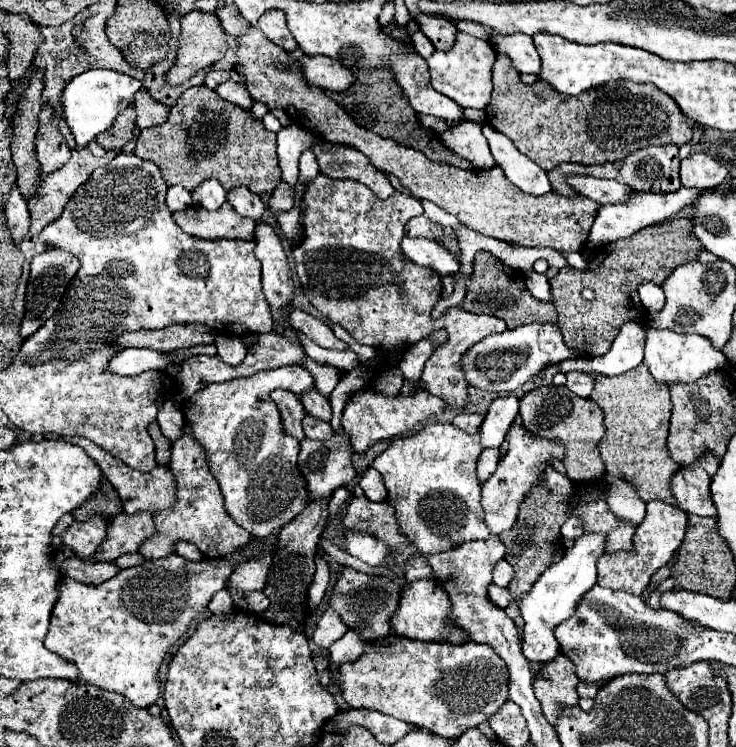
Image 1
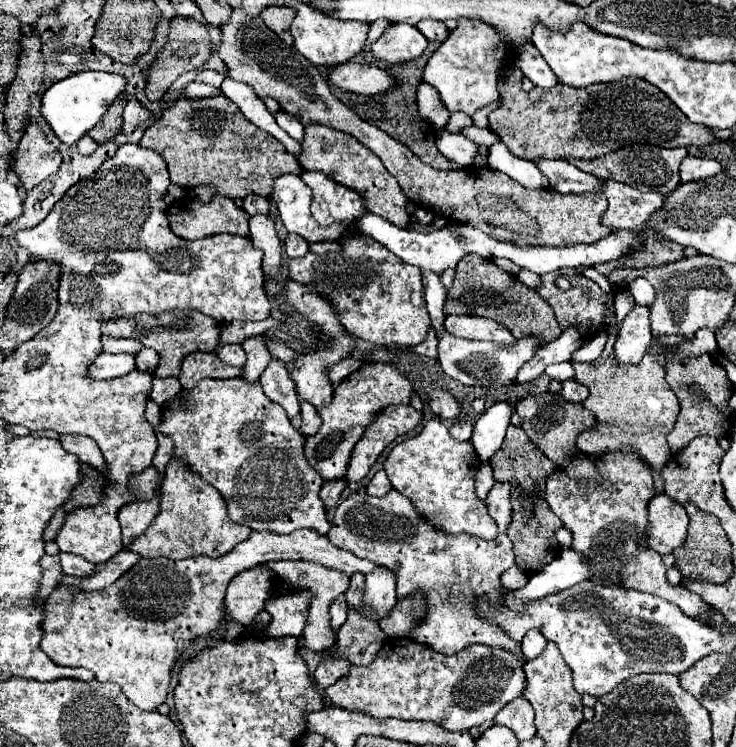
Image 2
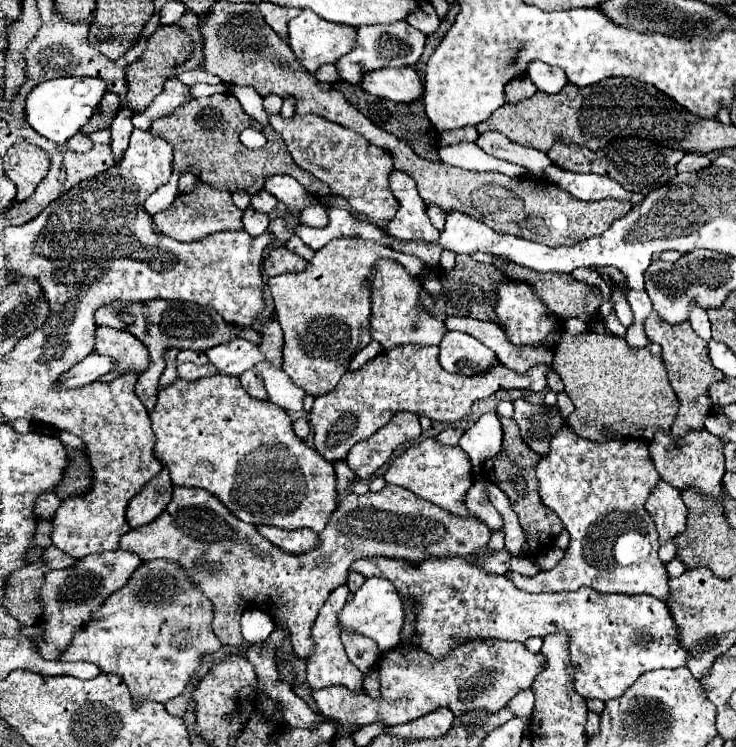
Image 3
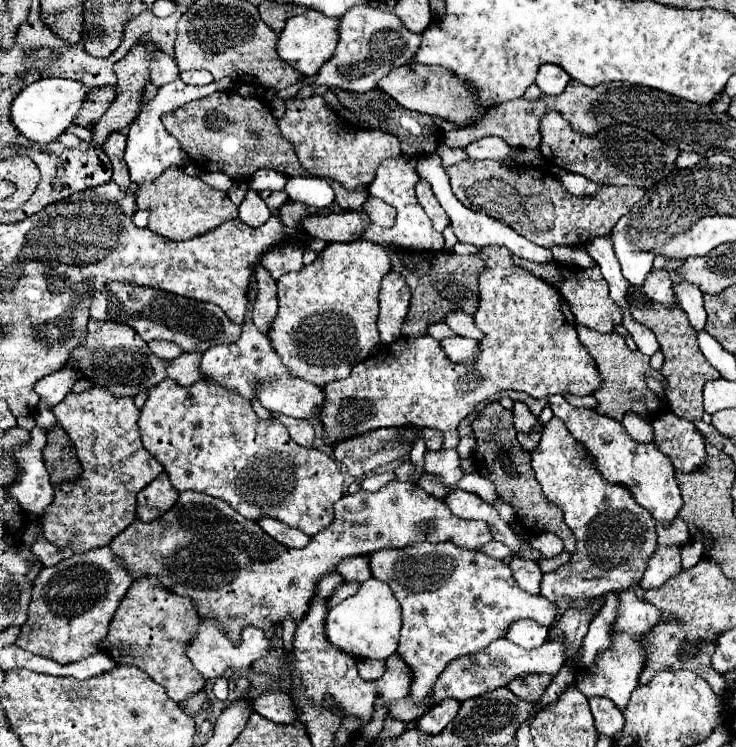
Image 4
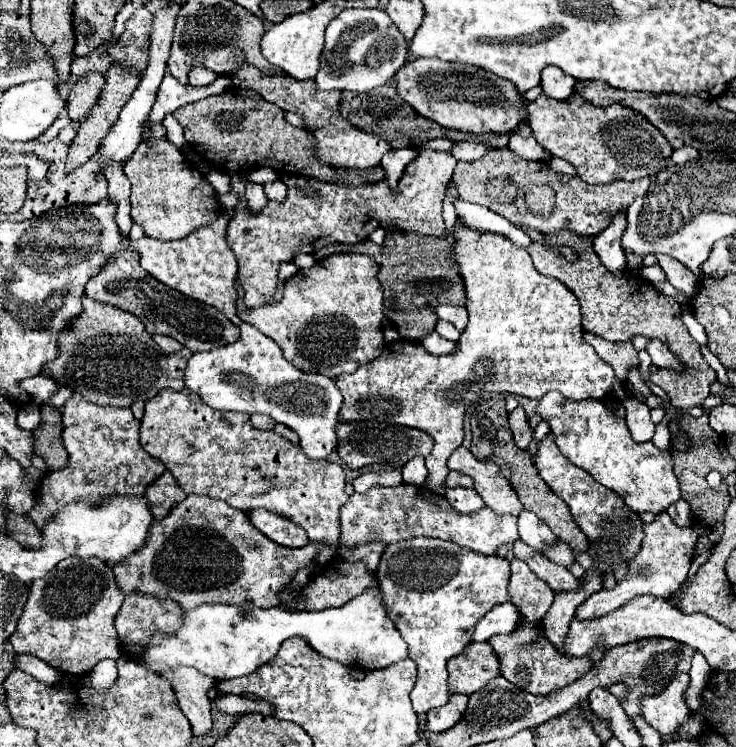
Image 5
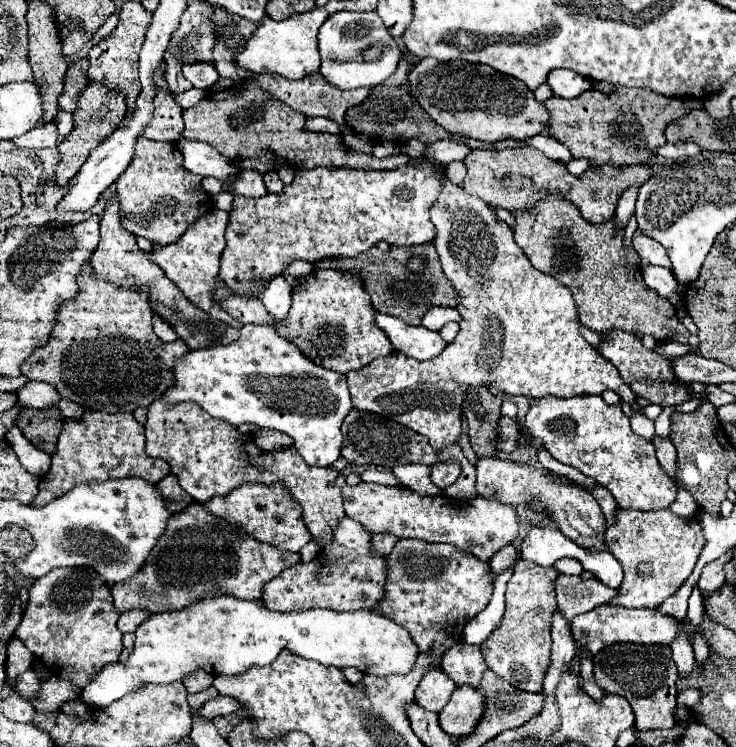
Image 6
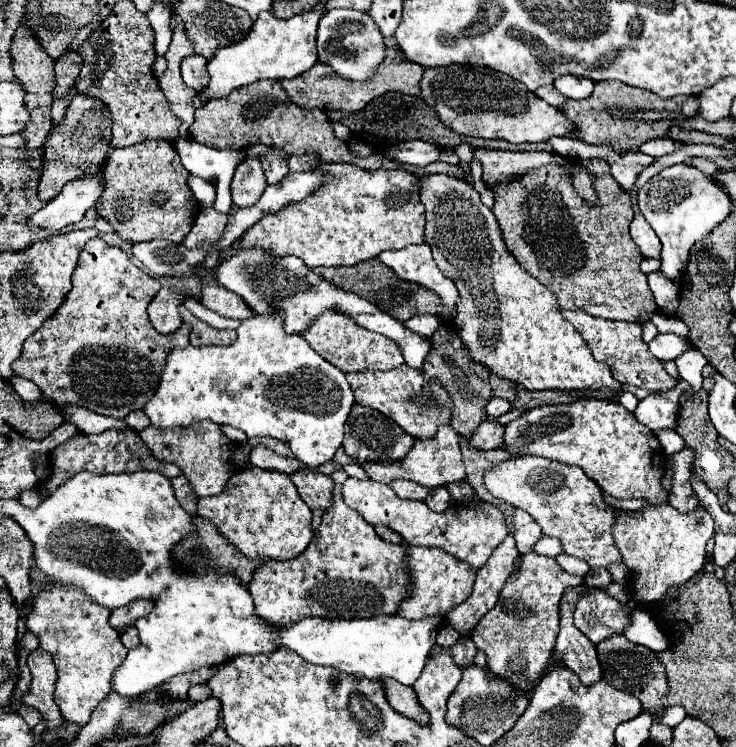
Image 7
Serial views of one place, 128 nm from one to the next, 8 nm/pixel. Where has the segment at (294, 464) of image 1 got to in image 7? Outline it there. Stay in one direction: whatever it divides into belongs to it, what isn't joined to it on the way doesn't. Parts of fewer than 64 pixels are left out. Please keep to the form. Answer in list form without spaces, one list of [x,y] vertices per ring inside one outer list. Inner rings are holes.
[[[210,420],[196,422],[196,428],[168,428],[168,432],[160,432],[158,428],[148,426],[146,430],[140,432],[140,438],[152,450],[154,458],[176,464],[188,478],[196,496],[200,496],[200,498],[220,494],[224,490],[228,478],[234,474],[232,454],[238,448],[238,444],[228,440],[226,436],[222,436],[220,426],[212,424]],[[298,470],[290,476],[290,480],[296,484],[300,498],[314,510],[322,508],[326,510],[328,504],[332,504],[332,478],[326,474],[318,474],[312,470]]]

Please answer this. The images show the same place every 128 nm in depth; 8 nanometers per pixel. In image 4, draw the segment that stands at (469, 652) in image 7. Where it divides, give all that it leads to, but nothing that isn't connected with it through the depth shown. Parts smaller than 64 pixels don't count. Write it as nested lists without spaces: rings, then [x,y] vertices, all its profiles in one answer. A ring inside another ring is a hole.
[[[498,638],[490,646],[478,650],[476,654],[468,654],[468,656],[460,656],[452,660],[452,664],[448,664],[448,668],[440,674],[440,680],[436,682],[430,704],[434,706],[436,702],[442,702],[446,698],[456,698],[460,702],[468,698],[476,698],[488,692],[490,688],[508,686],[508,680],[512,680],[512,676],[522,676],[522,674],[532,674],[532,672],[558,674],[560,668],[564,666],[564,650],[566,646],[558,640],[548,640],[540,648],[524,650],[506,638]]]

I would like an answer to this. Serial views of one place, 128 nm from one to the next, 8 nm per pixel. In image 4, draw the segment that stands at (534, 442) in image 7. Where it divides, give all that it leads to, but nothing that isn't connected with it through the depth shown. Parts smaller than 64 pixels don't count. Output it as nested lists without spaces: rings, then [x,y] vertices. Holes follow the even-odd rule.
[[[560,394],[548,396],[548,402],[554,416],[566,424],[570,434],[586,448],[588,456],[594,456],[592,460],[594,468],[600,472],[600,476],[604,476],[604,480],[628,488],[632,498],[642,508],[646,508],[654,520],[672,522],[676,518],[676,514],[682,508],[682,496],[680,496],[678,482],[674,478],[674,466],[668,456],[664,456],[654,444],[634,442],[620,422],[592,408],[572,406]]]

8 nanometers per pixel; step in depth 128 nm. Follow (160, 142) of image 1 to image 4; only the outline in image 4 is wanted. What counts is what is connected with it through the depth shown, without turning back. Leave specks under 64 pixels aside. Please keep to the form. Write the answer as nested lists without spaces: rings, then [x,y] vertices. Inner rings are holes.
[[[214,92],[204,100],[194,100],[164,116],[166,130],[176,136],[188,156],[210,172],[224,172],[232,180],[250,180],[260,168],[272,168],[284,176],[306,176],[290,140],[280,134],[276,118],[266,100],[242,98],[238,92]],[[334,182],[334,194],[336,194],[336,204],[340,204],[344,210],[348,210],[348,208],[352,208],[352,210],[362,210],[362,204],[364,204],[366,198],[368,198],[366,188],[348,192],[348,190],[346,190],[342,184],[338,184],[338,182]]]

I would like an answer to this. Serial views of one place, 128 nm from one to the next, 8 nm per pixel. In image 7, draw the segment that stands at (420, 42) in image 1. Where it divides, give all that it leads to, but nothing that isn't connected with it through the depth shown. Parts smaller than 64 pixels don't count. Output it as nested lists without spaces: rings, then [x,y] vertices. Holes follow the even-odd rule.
[[[328,10],[318,24],[318,60],[330,64],[348,80],[370,80],[384,60],[386,46],[380,30],[366,12],[358,10]]]

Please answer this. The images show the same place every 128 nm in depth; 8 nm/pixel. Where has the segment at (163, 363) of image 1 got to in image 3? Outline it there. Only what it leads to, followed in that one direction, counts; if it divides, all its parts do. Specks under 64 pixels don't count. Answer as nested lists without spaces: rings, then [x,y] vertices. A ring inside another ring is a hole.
[[[90,354],[56,380],[56,390],[82,388],[86,384],[96,382],[96,378],[100,378],[102,374],[108,374],[108,372],[112,372],[112,360],[108,360],[106,356]]]

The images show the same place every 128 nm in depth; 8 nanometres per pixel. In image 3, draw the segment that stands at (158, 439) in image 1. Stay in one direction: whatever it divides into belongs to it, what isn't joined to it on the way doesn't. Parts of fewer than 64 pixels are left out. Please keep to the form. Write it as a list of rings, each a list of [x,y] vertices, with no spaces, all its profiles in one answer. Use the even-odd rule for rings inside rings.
[[[116,300],[112,304],[98,308],[96,314],[94,314],[94,320],[96,320],[98,326],[128,330],[138,340],[142,340],[144,346],[148,348],[152,364],[150,364],[150,370],[146,370],[138,376],[138,384],[136,384],[136,390],[134,390],[148,412],[156,406],[156,392],[158,392],[156,366],[162,366],[162,354],[166,350],[170,350],[170,348],[186,350],[188,348],[188,350],[206,352],[208,348],[230,342],[234,338],[248,338],[248,340],[254,340],[256,344],[260,344],[260,334],[256,330],[252,330],[250,326],[246,326],[246,328],[232,326],[214,308],[200,306],[200,304],[194,304],[194,302],[182,302],[182,300],[148,300],[148,302]]]

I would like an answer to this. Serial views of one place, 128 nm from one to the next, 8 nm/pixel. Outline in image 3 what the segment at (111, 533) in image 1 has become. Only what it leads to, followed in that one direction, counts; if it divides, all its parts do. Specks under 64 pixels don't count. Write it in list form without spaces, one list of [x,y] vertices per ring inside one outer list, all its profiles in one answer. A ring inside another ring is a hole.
[[[166,468],[152,478],[140,494],[136,494],[130,504],[128,504],[128,512],[126,512],[126,520],[132,528],[144,526],[148,522],[152,522],[154,518],[158,518],[164,508],[168,506],[168,502],[172,500],[172,482],[170,476],[166,472]]]

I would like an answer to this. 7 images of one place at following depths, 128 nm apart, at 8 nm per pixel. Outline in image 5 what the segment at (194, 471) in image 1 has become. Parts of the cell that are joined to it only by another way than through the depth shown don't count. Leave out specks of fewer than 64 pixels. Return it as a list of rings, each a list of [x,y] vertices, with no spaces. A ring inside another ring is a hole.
[[[400,484],[396,488],[372,486],[368,492],[354,492],[350,500],[344,504],[340,512],[340,546],[360,546],[364,540],[386,540],[386,544],[394,544],[406,538],[428,536],[456,542],[458,546],[470,548],[478,554],[492,556],[502,544],[512,544],[518,540],[516,516],[512,514],[496,514],[492,508],[484,506],[480,512],[462,514],[454,510],[442,494],[430,492],[422,486]],[[186,496],[186,500],[184,502],[180,502],[176,508],[172,508],[172,512],[164,518],[164,520],[156,520],[154,524],[152,524],[152,528],[150,528],[150,536],[148,536],[148,540],[146,540],[146,544],[144,544],[144,548],[142,550],[138,550],[138,552],[134,552],[124,564],[116,564],[112,570],[114,570],[114,578],[116,578],[116,584],[118,584],[118,588],[128,596],[128,594],[132,594],[132,592],[142,592],[142,594],[148,594],[148,596],[154,596],[154,598],[158,598],[158,600],[174,600],[180,608],[184,608],[184,610],[192,610],[192,608],[196,608],[196,606],[202,606],[202,604],[242,604],[242,602],[254,602],[258,608],[272,608],[272,606],[280,606],[280,598],[278,598],[278,592],[280,592],[280,588],[284,586],[284,584],[288,584],[290,580],[292,580],[292,576],[300,570],[300,568],[304,568],[308,562],[312,562],[314,558],[316,558],[316,554],[318,554],[318,550],[320,548],[316,548],[316,544],[306,544],[304,548],[286,548],[286,546],[280,546],[280,544],[276,544],[276,542],[272,542],[272,540],[268,540],[262,532],[258,532],[250,522],[248,522],[248,516],[244,514],[244,512],[240,512],[240,510],[236,510],[236,508],[232,508],[232,506],[228,506],[228,504],[224,504],[222,500],[212,500],[212,498],[206,498],[206,496]]]

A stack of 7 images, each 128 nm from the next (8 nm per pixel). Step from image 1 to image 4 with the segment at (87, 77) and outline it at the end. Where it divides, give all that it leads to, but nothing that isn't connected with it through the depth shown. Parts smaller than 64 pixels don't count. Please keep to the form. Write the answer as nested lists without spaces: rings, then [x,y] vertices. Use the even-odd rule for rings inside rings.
[[[42,78],[38,82],[24,86],[18,92],[18,96],[14,98],[14,102],[10,106],[10,122],[28,140],[48,144],[48,142],[56,140],[74,122],[74,116],[80,110],[84,96],[86,96],[86,88],[84,88],[84,84],[80,84],[76,80]]]

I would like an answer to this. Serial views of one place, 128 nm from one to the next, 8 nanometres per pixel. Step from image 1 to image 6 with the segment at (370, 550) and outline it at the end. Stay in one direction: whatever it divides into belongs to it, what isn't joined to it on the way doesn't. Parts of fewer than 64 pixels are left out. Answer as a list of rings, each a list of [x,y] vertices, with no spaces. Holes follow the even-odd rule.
[[[228,594],[208,596],[188,604],[182,610],[168,610],[162,614],[150,616],[144,620],[135,631],[135,643],[132,654],[126,662],[108,664],[108,668],[96,674],[96,680],[88,684],[82,692],[82,700],[94,708],[106,708],[108,704],[120,700],[122,696],[136,692],[144,684],[170,684],[182,680],[184,676],[206,670],[212,676],[218,674],[240,674],[252,666],[266,666],[272,664],[274,658],[286,648],[296,656],[316,660],[324,666],[346,668],[354,666],[364,674],[374,676],[390,676],[390,674],[408,674],[414,668],[418,646],[408,634],[406,628],[398,626],[394,620],[376,614],[372,610],[358,610],[358,612],[332,612],[332,610],[302,610],[302,612],[270,612],[268,608],[260,606],[254,600],[240,600]]]

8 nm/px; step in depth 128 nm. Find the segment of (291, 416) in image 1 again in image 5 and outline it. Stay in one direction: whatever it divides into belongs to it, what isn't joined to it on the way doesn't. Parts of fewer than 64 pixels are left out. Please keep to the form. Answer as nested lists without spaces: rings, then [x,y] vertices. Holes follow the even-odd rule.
[[[424,150],[412,160],[404,174],[398,180],[396,192],[390,190],[386,180],[364,184],[364,186],[344,186],[344,184],[330,184],[320,180],[310,180],[310,190],[316,192],[316,198],[308,198],[302,188],[288,188],[288,196],[282,202],[268,202],[260,212],[252,212],[248,208],[248,200],[244,198],[244,186],[242,186],[242,174],[230,174],[232,194],[240,198],[240,202],[234,208],[234,216],[228,224],[228,246],[236,256],[238,262],[238,282],[244,288],[244,304],[246,306],[264,306],[276,292],[278,284],[278,270],[280,264],[292,262],[298,254],[314,254],[324,246],[330,246],[334,242],[340,244],[358,244],[366,240],[376,228],[390,228],[394,226],[400,232],[416,232],[422,236],[444,236],[444,220],[442,220],[442,200],[446,186],[452,178],[452,172],[456,168],[456,160],[448,156],[448,152],[436,152],[436,150]]]

